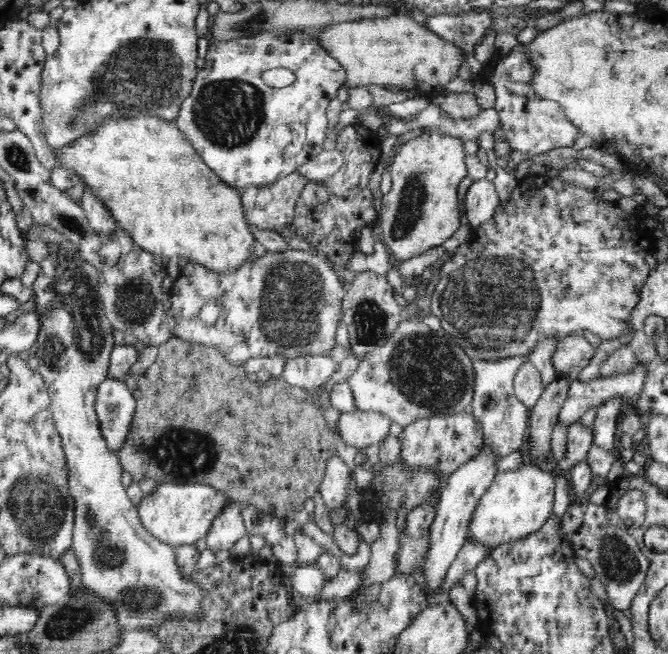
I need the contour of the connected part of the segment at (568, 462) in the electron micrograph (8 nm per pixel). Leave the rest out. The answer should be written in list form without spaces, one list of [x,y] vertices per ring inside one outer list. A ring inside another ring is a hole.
[[[579,422],[572,423],[567,427],[567,442],[565,453],[558,458],[558,470],[565,476],[568,470],[576,468],[577,464],[586,461],[588,452],[593,446],[592,429],[580,425]]]

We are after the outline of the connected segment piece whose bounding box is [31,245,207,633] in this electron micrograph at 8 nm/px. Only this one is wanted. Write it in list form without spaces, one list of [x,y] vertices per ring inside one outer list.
[[[60,245],[56,250],[48,249],[48,252],[48,256],[40,262],[40,272],[31,286],[32,294],[34,293],[34,296],[36,296],[36,302],[34,302],[32,314],[36,315],[36,319],[38,319],[38,333],[36,342],[34,342],[34,346],[36,346],[35,356],[39,359],[38,372],[44,380],[45,389],[49,395],[49,400],[51,401],[51,410],[53,412],[55,428],[60,434],[64,453],[67,457],[67,467],[70,472],[69,489],[76,503],[75,525],[73,528],[73,541],[71,547],[80,563],[82,589],[88,590],[92,595],[96,595],[96,598],[100,599],[100,602],[112,604],[110,607],[112,607],[112,611],[114,611],[114,615],[116,615],[116,623],[118,623],[120,630],[154,631],[154,633],[156,633],[158,632],[159,627],[169,620],[179,621],[180,619],[186,619],[186,621],[192,623],[203,623],[203,620],[206,619],[203,600],[207,599],[207,588],[203,588],[203,585],[199,584],[198,580],[191,580],[190,574],[182,576],[182,574],[178,572],[178,563],[176,564],[177,560],[173,547],[152,536],[148,530],[144,528],[144,525],[140,523],[141,521],[137,515],[137,509],[134,508],[134,504],[132,504],[130,498],[126,495],[126,488],[122,485],[121,478],[123,469],[119,462],[119,457],[114,455],[108,449],[106,440],[102,437],[102,432],[95,412],[96,396],[98,386],[100,386],[100,384],[109,377],[108,362],[117,340],[114,340],[113,338],[112,325],[107,319],[102,299],[99,297],[97,289],[99,285],[99,271],[87,260],[85,261],[84,259],[81,259],[76,253],[66,252],[60,247]]]

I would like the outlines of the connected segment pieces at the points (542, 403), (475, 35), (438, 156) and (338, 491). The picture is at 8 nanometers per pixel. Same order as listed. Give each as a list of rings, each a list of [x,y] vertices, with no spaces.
[[[559,377],[552,384],[548,384],[537,404],[530,408],[528,423],[530,434],[522,449],[525,463],[538,465],[552,458],[553,428],[556,420],[559,420],[569,384],[569,381]]]
[[[462,12],[428,16],[426,28],[446,41],[471,53],[472,48],[490,29],[488,14]]]
[[[424,119],[421,121],[425,125],[423,133],[397,145],[397,153],[391,164],[392,186],[390,192],[382,197],[378,213],[379,227],[376,231],[382,236],[382,243],[397,264],[420,256],[431,248],[442,246],[460,228],[461,212],[458,209],[457,187],[467,176],[464,141],[450,134],[442,134],[436,128],[430,130]]]
[[[332,454],[325,464],[325,475],[321,480],[318,491],[330,512],[342,510],[346,500],[348,486],[348,466],[337,454]]]

